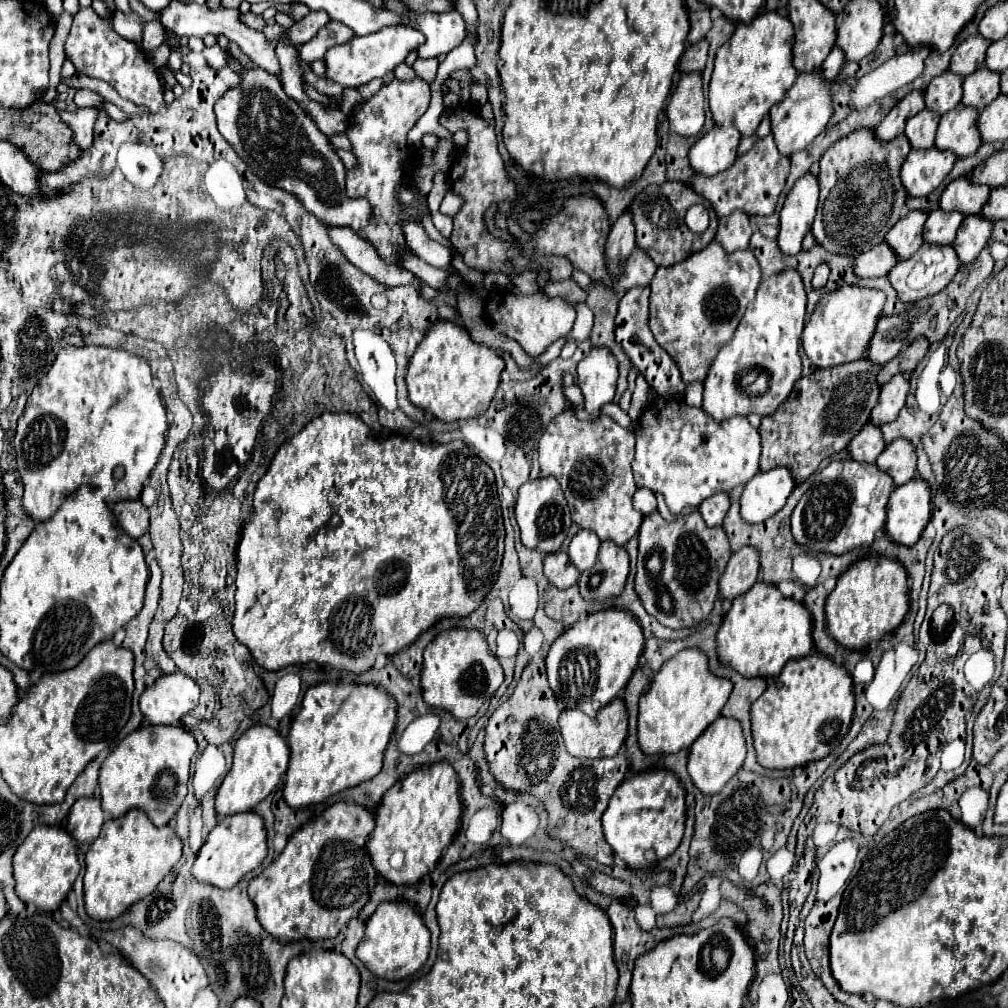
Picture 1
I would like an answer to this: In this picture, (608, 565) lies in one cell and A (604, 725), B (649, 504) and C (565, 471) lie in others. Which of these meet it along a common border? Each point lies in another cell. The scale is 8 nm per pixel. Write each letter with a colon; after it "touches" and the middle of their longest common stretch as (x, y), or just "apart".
A: apart
B: apart
C: touches (613, 542)

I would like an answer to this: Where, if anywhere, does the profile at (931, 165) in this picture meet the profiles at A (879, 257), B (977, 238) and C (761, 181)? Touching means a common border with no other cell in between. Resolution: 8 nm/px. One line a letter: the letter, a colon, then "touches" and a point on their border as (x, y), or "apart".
A: apart
B: apart
C: apart

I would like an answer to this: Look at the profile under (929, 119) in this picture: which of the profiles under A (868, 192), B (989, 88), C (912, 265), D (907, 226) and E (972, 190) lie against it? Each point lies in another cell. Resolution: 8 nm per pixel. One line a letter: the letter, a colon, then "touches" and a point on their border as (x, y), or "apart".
A: touches (908, 140)
B: apart
C: apart
D: apart
E: apart

